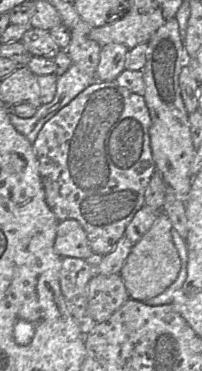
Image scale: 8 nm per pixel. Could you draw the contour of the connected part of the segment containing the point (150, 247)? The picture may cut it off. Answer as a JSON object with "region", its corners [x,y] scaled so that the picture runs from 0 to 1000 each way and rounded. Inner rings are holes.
{"region":[[[797,569],[748,615],[658,660],[599,725],[594,741],[639,792],[678,811],[718,811],[807,790],[891,733],[891,695],[856,655],[851,601]]]}

